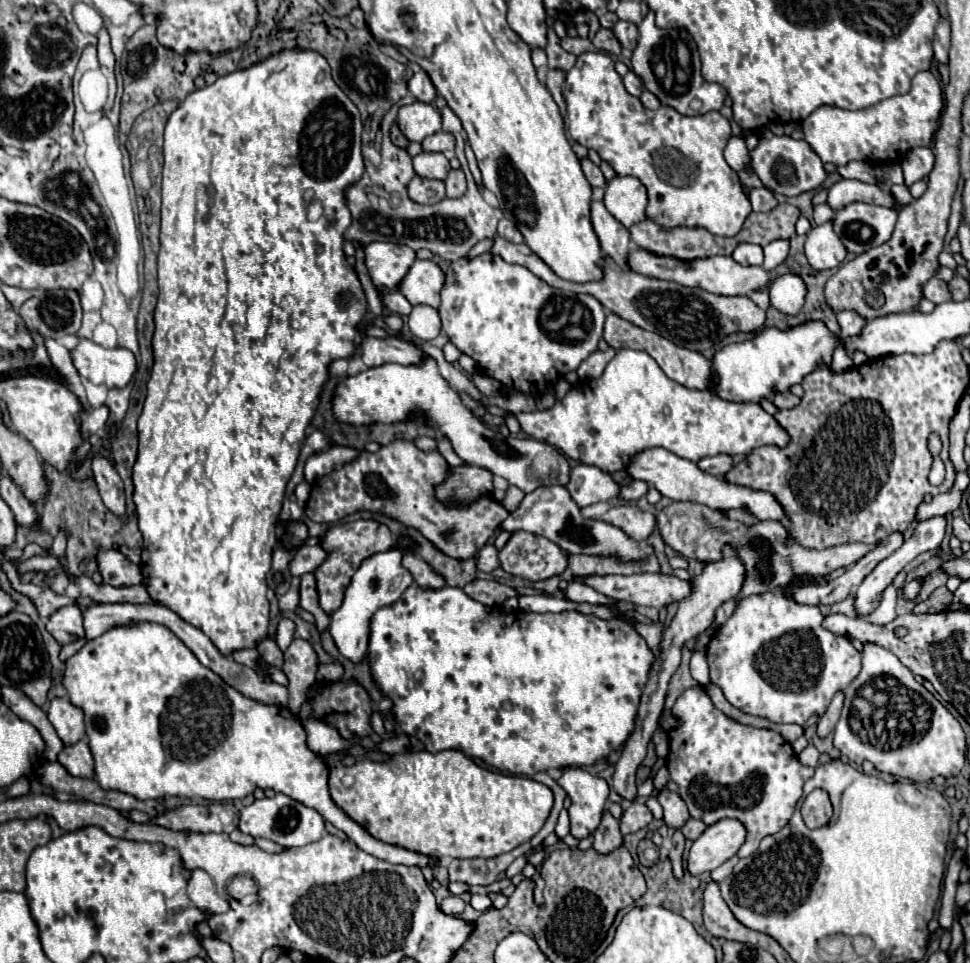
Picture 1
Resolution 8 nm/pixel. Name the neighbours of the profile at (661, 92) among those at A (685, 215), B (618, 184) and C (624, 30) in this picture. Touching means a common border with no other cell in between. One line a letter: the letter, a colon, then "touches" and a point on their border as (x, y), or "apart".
A: touches (688, 115)
B: apart
C: touches (637, 40)

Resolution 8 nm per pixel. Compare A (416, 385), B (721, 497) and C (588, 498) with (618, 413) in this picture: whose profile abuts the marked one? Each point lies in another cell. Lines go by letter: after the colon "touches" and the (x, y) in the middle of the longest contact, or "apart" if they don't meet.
A: touches (551, 445)
B: touches (665, 449)
C: touches (597, 467)

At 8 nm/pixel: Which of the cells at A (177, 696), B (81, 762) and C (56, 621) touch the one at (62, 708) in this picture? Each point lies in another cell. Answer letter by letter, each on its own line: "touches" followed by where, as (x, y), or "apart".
A: touches (81, 711)
B: touches (75, 743)
C: apart

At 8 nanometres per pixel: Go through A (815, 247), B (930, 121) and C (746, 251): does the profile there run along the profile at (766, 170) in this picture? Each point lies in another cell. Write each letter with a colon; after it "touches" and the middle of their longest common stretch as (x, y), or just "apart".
A: apart
B: touches (813, 150)
C: apart

